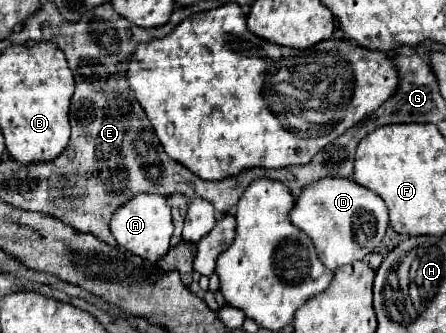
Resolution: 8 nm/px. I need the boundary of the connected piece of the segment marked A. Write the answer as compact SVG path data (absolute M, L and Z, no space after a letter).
M138 194L136 198L132 198L132 202L124 204L120 210L116 210L116 214L112 216L112 222L110 222L110 230L112 230L112 236L116 238L118 246L156 264L160 258L164 258L168 254L170 238L174 232L170 206L164 196Z

